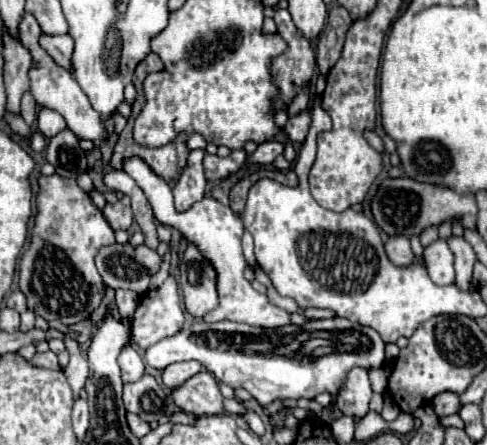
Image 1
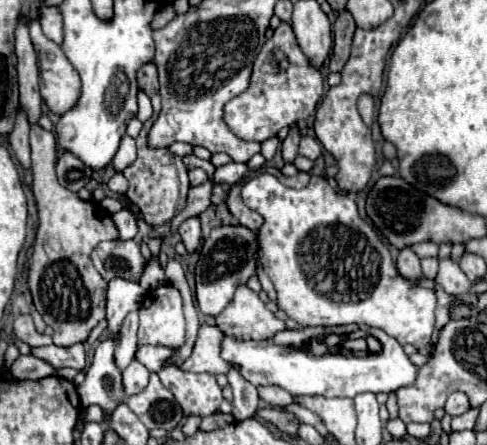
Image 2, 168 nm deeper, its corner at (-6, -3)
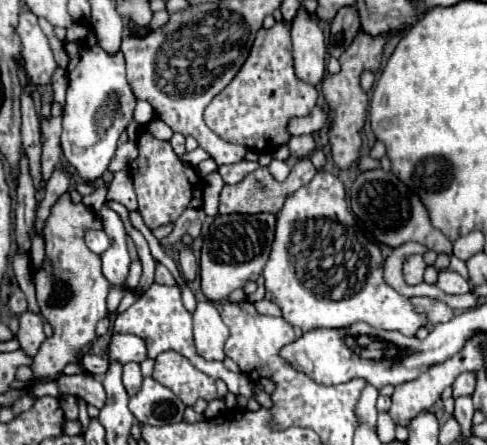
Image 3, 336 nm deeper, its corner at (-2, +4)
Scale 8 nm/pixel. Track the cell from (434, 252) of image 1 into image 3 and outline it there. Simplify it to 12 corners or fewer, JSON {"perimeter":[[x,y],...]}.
{"perimeter":[[441,272],[437,288],[467,294],[471,284],[457,272]]}

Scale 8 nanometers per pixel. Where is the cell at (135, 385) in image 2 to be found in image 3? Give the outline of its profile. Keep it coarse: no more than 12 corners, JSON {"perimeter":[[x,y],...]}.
{"perimeter":[[139,364],[123,366],[123,386],[129,396],[139,392],[143,376]]}

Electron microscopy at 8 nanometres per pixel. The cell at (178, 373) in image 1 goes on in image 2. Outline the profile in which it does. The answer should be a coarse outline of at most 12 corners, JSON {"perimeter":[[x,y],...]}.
{"perimeter":[[201,325],[195,349],[179,369],[227,373],[219,357],[223,331]]}

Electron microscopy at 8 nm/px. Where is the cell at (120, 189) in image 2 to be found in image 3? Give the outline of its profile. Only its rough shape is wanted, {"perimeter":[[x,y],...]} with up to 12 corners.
{"perimeter":[[107,186],[84,196],[82,202],[98,213],[106,202]]}

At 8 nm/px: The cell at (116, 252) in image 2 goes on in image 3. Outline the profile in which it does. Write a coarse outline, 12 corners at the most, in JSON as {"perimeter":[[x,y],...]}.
{"perimeter":[[87,230],[85,244],[91,252],[103,254],[111,238],[103,230]]}

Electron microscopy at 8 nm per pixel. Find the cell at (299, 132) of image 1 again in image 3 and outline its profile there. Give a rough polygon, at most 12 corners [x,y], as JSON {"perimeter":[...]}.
{"perimeter":[[293,136],[287,144],[293,158],[309,158],[313,136]]}

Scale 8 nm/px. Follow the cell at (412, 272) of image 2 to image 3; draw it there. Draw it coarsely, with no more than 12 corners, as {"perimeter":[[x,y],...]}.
{"perimeter":[[409,256],[403,264],[405,282],[423,282],[425,262],[421,256]]}

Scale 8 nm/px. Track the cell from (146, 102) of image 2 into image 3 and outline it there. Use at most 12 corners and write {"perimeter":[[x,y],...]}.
{"perimeter":[[139,100],[135,120],[143,126],[155,118],[151,104]]}

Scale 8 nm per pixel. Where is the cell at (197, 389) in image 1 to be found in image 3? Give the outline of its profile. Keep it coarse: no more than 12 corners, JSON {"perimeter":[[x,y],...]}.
{"perimeter":[[173,350],[155,358],[153,380],[185,406],[217,398],[215,380]]}

